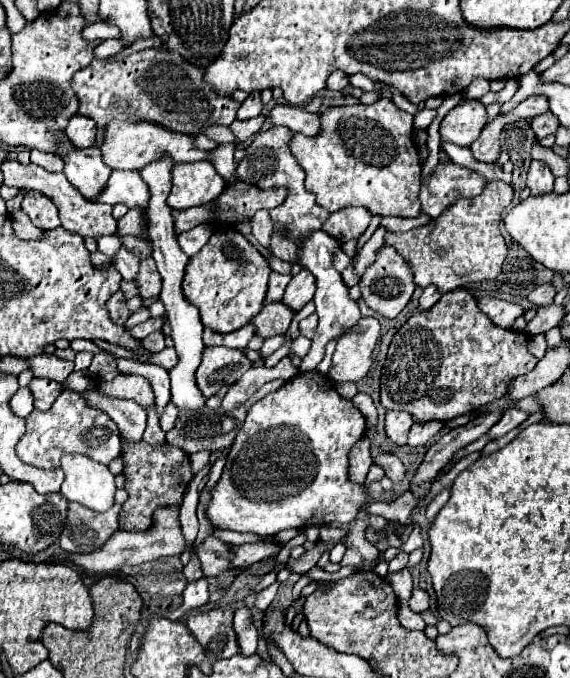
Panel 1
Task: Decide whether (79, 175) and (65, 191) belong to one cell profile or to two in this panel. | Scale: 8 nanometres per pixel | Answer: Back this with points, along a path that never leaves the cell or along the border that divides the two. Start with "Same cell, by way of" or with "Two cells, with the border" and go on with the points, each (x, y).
Two cells, with the border (63, 171), (69, 182), (72, 182), (73, 186), (76, 186), (77, 190), (84, 194), (85, 198), (96, 201)

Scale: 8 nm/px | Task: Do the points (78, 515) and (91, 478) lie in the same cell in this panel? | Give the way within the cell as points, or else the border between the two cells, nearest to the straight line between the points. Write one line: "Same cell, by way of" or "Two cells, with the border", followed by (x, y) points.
Two cells, with the border (70, 503), (76, 502), (100, 513), (107, 512), (109, 508), (113, 507), (114, 503)

